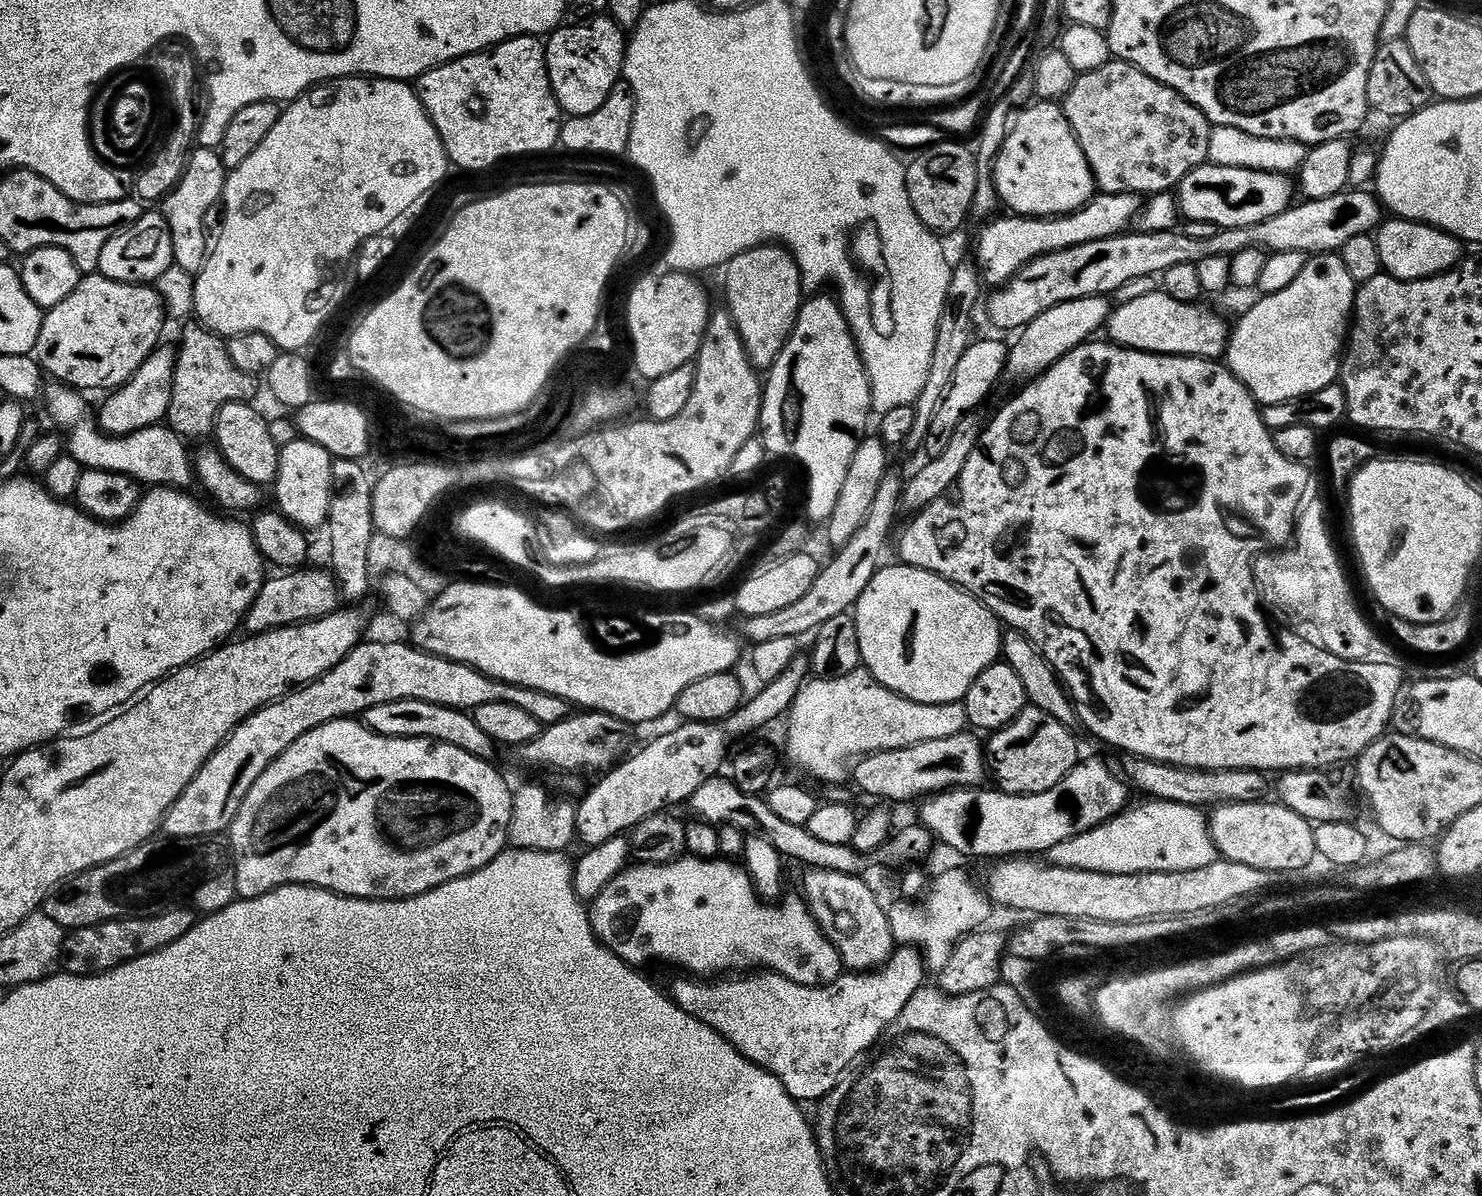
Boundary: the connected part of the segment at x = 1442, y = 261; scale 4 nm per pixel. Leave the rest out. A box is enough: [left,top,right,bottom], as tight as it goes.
[1374,219,1462,280]

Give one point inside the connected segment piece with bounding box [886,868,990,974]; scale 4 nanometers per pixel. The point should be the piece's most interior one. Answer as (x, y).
(952, 907)

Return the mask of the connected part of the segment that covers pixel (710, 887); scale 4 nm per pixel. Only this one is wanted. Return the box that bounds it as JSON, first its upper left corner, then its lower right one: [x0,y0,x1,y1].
[587,854,842,984]

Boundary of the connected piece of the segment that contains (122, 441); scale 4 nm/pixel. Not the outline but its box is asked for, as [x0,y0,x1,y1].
[42,382,194,488]

